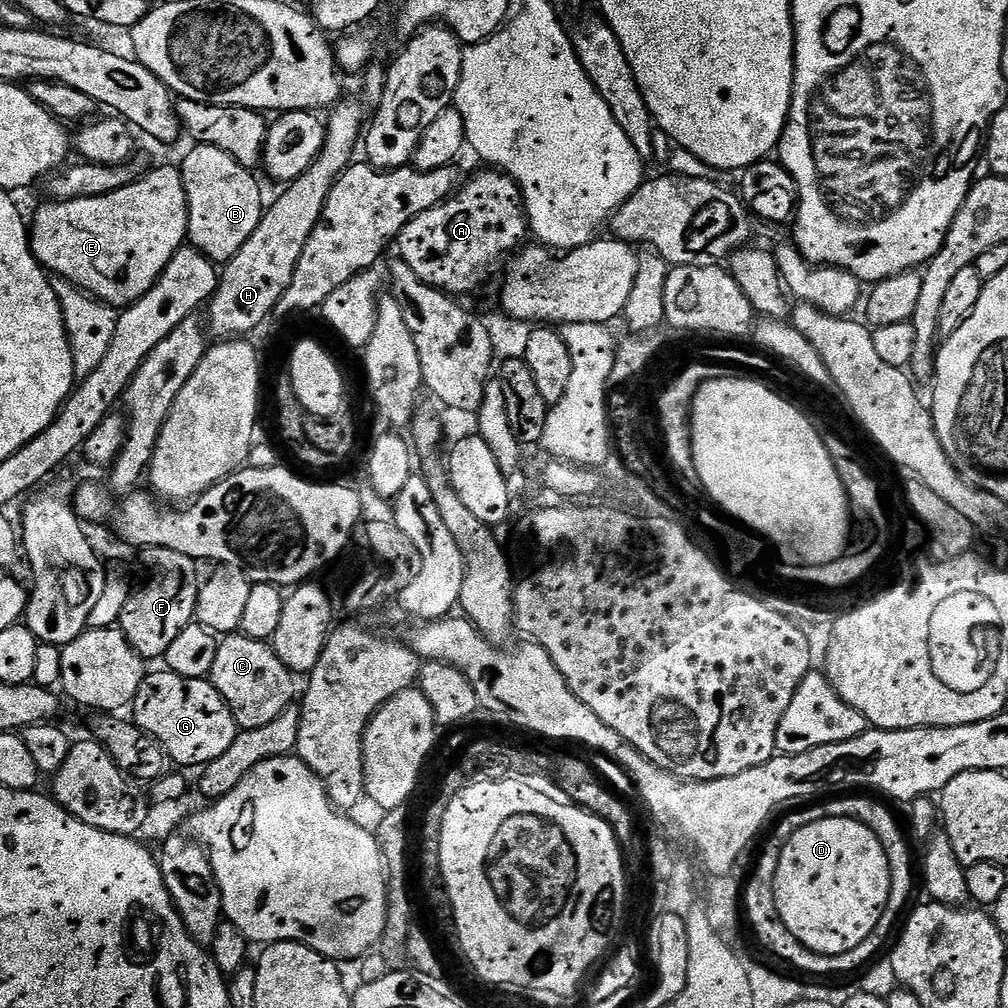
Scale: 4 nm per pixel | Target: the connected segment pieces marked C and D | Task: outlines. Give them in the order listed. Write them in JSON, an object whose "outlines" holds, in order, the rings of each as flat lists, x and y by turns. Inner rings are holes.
{"outlines":[[[228,634,219,641,210,679,218,694,222,694,222,698,230,706,236,727,240,730,266,726,266,722,274,722,278,714,294,704,292,695,296,688,292,685,293,672,280,661,271,643,243,634]],[[829,814,825,820,804,824,792,837,783,841,780,861,774,878,774,894,778,914,786,922,786,930,810,950,827,956,846,954,854,950,878,926,890,898,890,866,882,842,861,820]]]}

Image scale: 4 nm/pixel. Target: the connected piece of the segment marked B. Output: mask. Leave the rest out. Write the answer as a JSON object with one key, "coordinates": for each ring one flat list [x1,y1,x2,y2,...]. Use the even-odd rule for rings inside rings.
{"coordinates":[[192,146,179,170,188,203,187,243,206,259,223,266,242,250,264,217,266,199,260,193,260,184,252,177,253,169,244,168,226,150,218,150,218,146]]}

